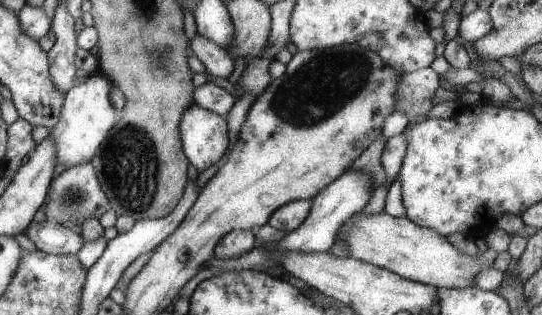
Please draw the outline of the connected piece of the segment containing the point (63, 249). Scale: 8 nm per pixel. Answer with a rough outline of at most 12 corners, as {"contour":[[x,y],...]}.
{"contour":[[30,222],[23,231],[36,250],[75,255],[84,243],[56,222]]}

